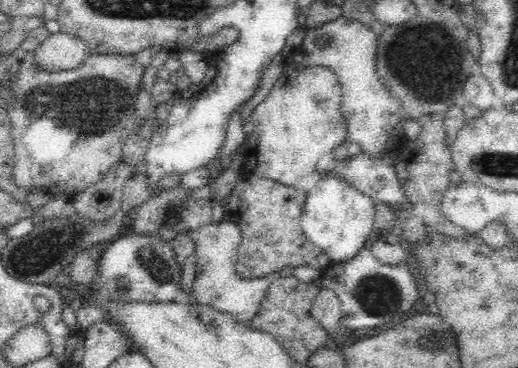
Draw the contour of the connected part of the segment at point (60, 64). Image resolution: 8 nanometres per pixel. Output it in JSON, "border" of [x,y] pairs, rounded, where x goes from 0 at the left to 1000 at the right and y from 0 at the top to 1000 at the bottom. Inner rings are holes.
{"border":[[[112,87],[98,92],[68,139],[68,171],[93,196],[151,185],[176,149],[176,136],[151,98]]]}

